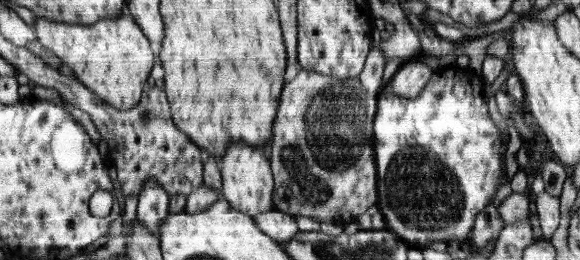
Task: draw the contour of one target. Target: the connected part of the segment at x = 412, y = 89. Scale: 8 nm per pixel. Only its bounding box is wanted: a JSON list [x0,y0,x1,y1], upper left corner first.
[389,65,434,98]

